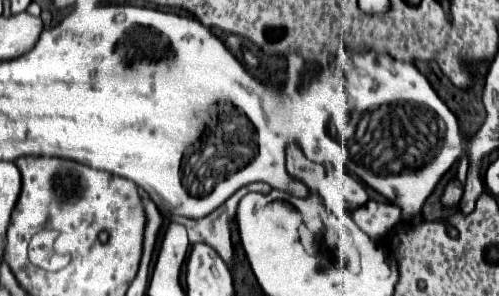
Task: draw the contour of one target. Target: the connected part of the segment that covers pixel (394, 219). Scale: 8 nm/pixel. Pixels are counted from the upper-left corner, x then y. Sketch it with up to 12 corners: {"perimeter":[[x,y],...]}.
{"perimeter":[[367,201],[353,221],[371,237],[383,239],[401,219],[391,203]]}

